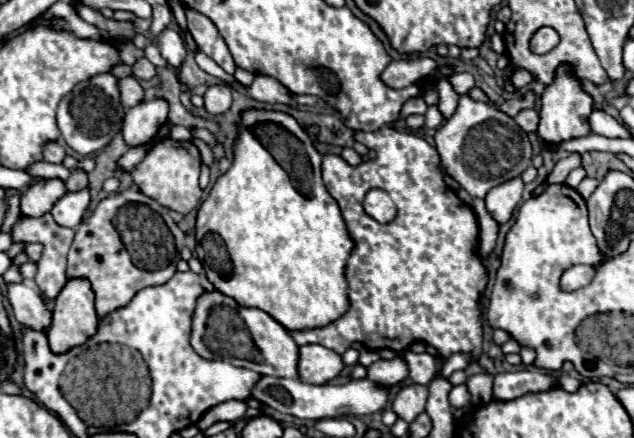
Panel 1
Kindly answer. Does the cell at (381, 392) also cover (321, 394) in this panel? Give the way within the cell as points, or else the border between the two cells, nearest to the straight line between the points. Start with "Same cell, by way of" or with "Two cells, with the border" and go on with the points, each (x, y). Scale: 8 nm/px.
Same cell, by way of (347, 396)

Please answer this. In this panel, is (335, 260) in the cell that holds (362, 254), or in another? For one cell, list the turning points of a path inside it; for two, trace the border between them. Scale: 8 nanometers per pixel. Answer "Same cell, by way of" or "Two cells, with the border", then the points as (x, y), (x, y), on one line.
Two cells, with the border (344, 314), (348, 309), (348, 285), (344, 276), (344, 268), (352, 251), (352, 241), (346, 228), (346, 222), (344, 222), (341, 210), (337, 204)

